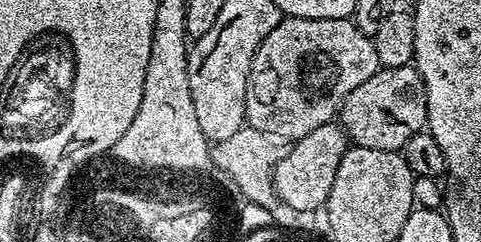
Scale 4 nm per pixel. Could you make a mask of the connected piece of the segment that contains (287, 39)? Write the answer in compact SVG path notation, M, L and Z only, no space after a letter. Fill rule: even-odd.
M292 17L282 18L279 25L275 25L275 29L271 29L271 33L267 33L267 37L263 37L263 41L259 45L259 49L253 58L251 65L251 73L247 81L247 101L245 102L245 122L248 126L261 130L263 133L271 134L276 139L289 139L296 141L307 137L307 133L311 133L315 129L319 129L319 125L334 122L335 116L338 114L341 100L347 97L347 93L351 93L351 89L355 89L358 85L363 85L363 81L367 81L375 72L382 70L379 61L379 53L375 53L375 45L372 38L365 35L361 30L353 24L352 18L348 19L295 19Z

